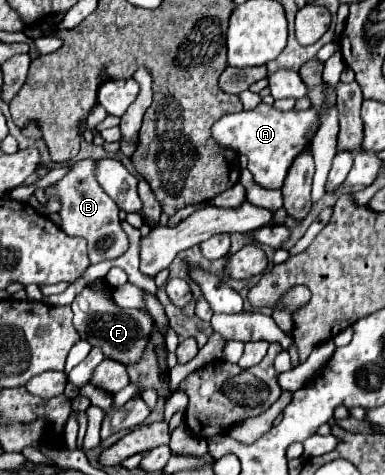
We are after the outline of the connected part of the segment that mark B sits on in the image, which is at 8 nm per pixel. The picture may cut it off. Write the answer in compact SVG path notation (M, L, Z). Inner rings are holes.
M79 160L69 164L69 172L61 180L49 184L43 190L47 198L57 196L61 202L59 210L61 228L71 236L81 236L87 240L91 264L103 260L115 260L127 252L129 240L123 228L119 226L119 208L113 202L113 198L109 198L105 190L99 186L99 182L93 178L93 160Z

